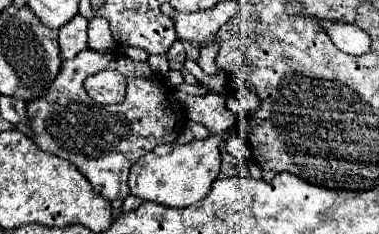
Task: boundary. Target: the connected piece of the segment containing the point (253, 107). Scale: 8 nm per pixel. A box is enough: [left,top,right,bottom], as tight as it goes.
[226,90,260,114]

